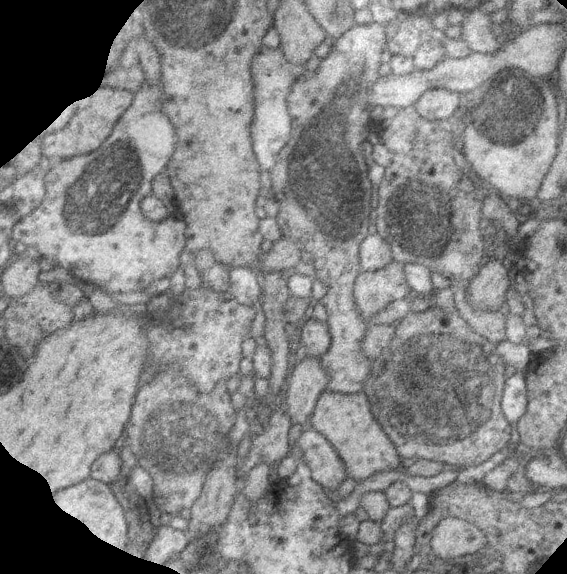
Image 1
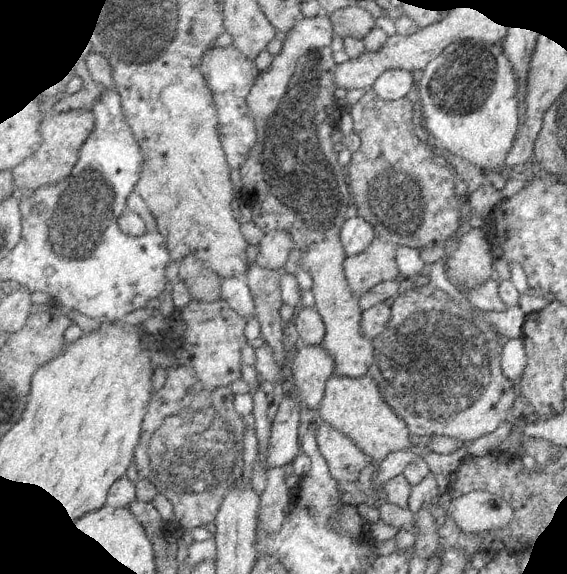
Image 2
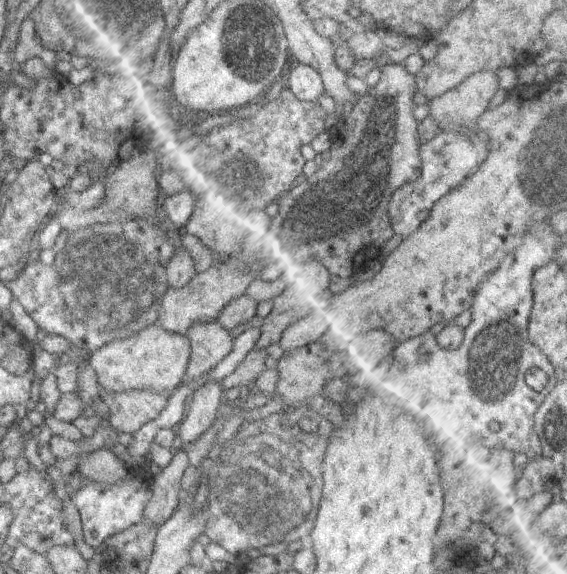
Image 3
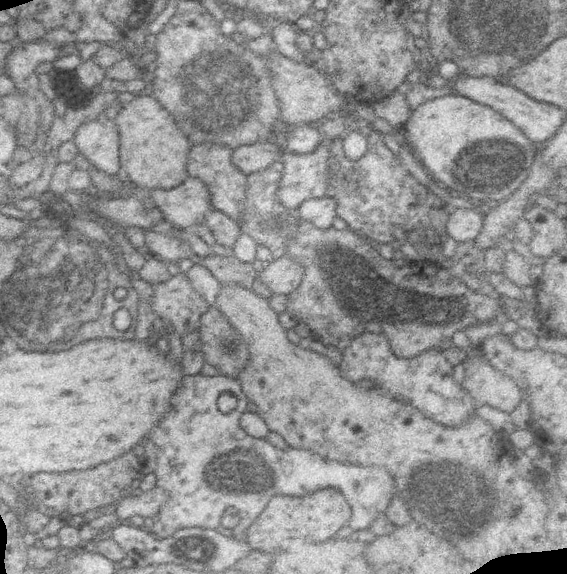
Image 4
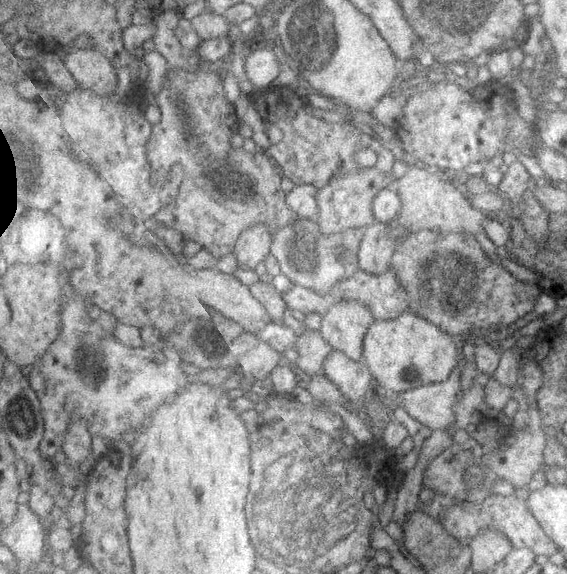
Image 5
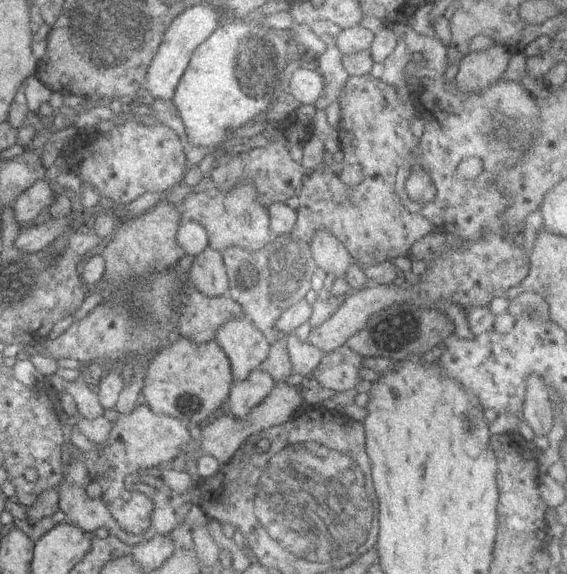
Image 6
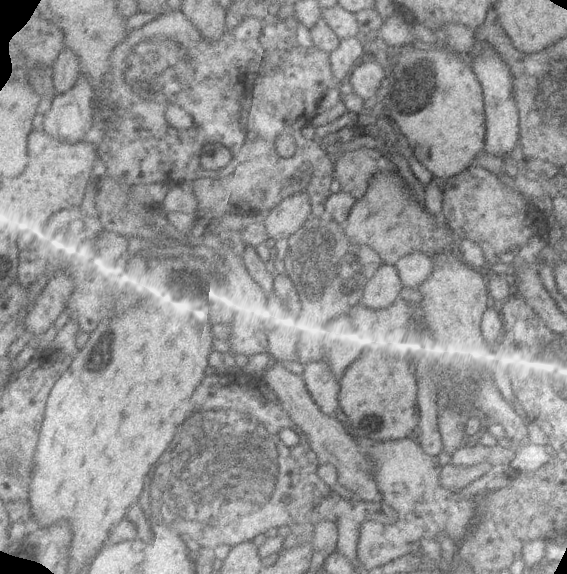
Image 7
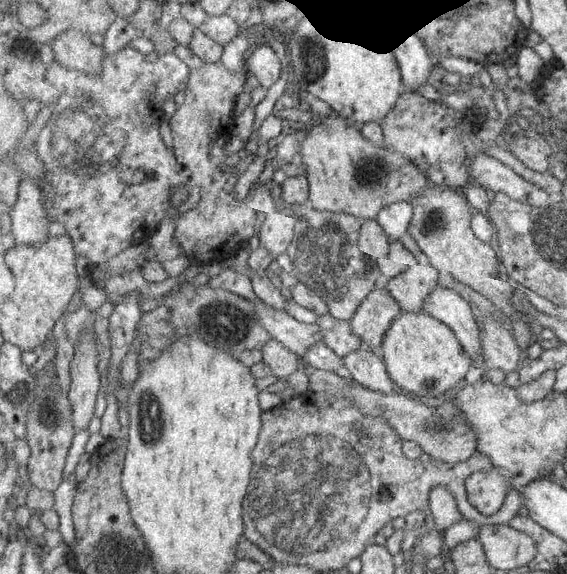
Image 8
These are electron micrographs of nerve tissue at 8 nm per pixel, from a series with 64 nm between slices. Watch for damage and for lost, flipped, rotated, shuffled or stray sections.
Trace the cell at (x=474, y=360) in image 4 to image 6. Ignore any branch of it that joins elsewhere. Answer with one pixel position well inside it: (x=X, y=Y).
(x=479, y=70)

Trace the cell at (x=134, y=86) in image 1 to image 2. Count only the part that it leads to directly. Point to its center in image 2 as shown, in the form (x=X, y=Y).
(x=90, y=93)

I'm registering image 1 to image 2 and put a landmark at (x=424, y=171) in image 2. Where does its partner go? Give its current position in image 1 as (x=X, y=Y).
(x=452, y=196)

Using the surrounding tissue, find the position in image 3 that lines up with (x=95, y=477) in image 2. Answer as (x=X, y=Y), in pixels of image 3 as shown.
(x=333, y=561)

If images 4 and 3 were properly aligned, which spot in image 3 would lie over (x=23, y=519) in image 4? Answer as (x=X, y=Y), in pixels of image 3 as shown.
(x=479, y=568)

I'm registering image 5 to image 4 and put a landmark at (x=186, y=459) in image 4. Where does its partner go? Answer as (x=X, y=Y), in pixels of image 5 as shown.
(x=111, y=412)

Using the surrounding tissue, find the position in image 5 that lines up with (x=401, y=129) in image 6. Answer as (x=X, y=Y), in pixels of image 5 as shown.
(x=174, y=117)

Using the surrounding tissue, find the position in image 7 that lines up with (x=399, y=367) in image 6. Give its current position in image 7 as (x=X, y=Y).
(x=183, y=332)

